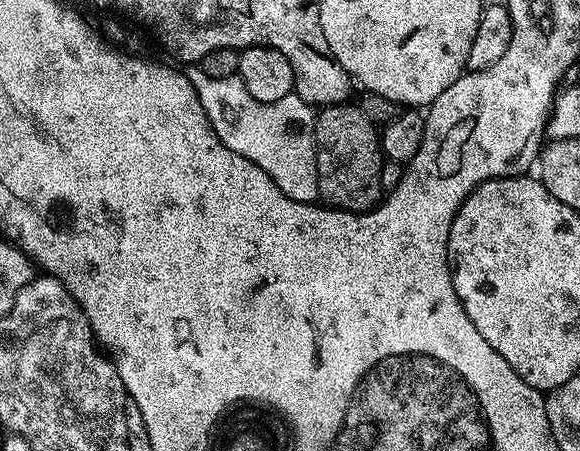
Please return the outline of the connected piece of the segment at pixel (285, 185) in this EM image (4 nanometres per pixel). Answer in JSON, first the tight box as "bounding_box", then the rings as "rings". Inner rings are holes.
{"bounding_box":[185,66,319,204],"rings":[[[198,66],[187,67],[185,74],[200,98],[200,106],[204,106],[204,114],[208,114],[212,130],[228,150],[260,166],[288,198],[299,200],[301,204],[319,199],[314,141],[316,112],[311,104],[293,94],[276,102],[256,102],[256,98],[248,94],[248,86],[244,86],[236,74],[212,78]]]}

